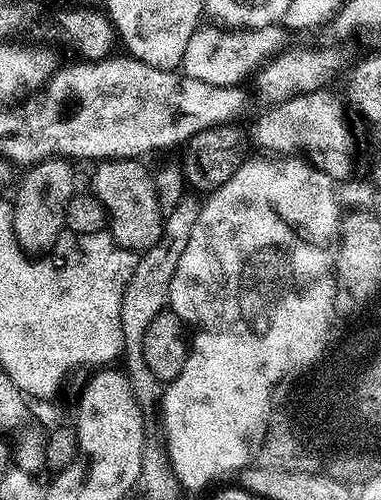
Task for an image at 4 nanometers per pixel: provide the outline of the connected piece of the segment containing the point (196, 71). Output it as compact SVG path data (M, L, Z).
M280 23L267 25L261 29L243 29L241 31L225 31L220 27L201 28L192 37L186 47L186 55L182 72L186 77L193 77L202 83L210 83L218 87L227 85L243 86L247 77L261 72L280 54L289 48L290 33Z

